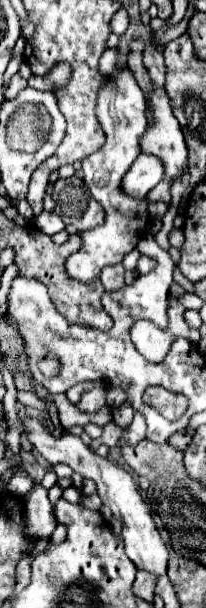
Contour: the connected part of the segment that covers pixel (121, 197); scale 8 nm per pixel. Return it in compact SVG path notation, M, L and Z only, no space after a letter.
M130 70L118 72L114 78L106 82L106 86L100 88L98 104L96 104L96 116L106 132L106 144L100 148L100 152L94 152L82 162L84 172L84 184L90 188L92 196L102 204L104 208L104 224L100 224L94 230L78 232L82 238L82 248L68 256L66 260L66 272L70 278L90 284L100 276L100 270L110 264L120 264L122 258L136 248L136 244L142 240L142 236L150 228L150 214L148 214L148 198L130 198L126 192L122 192L122 178L126 176L128 168L136 160L140 150L140 138L148 128L146 116L146 98L136 84Z

